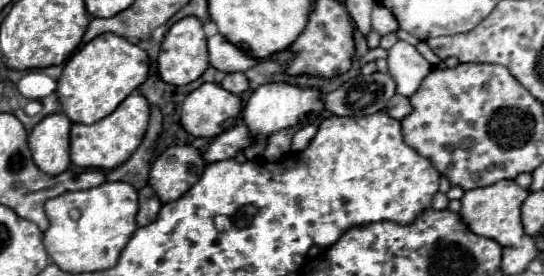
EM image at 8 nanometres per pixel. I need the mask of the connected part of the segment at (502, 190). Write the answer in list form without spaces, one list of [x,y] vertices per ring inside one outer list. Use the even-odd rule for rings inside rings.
[[[498,181],[498,183],[490,185],[490,187],[470,189],[460,199],[462,201],[460,217],[462,217],[462,221],[466,223],[466,227],[472,233],[488,237],[488,239],[494,239],[502,247],[512,247],[524,235],[522,221],[520,221],[520,207],[522,207],[526,195],[528,195],[528,191],[518,187],[516,181]]]

